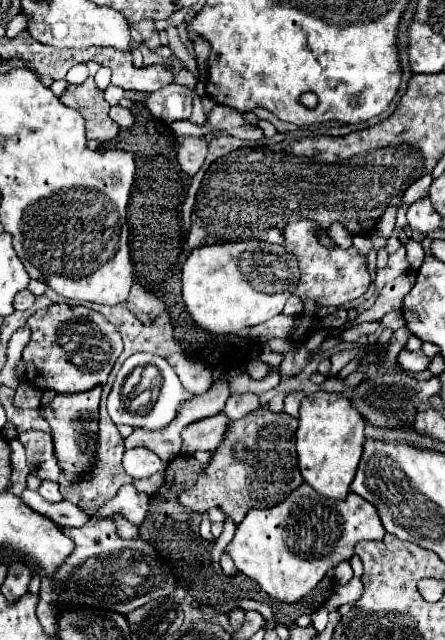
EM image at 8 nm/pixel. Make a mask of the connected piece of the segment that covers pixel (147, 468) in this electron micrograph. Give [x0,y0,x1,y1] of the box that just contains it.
[122,447,164,477]

